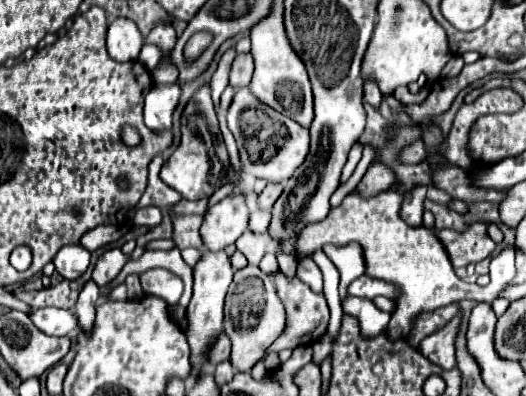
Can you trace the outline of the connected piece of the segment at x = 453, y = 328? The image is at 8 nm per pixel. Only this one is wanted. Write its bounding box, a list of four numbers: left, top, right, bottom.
[420,312,462,370]

